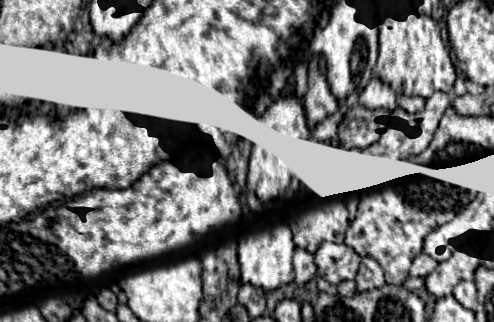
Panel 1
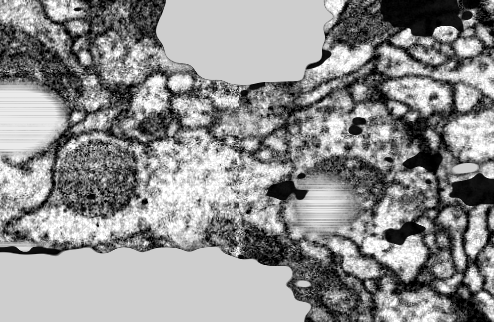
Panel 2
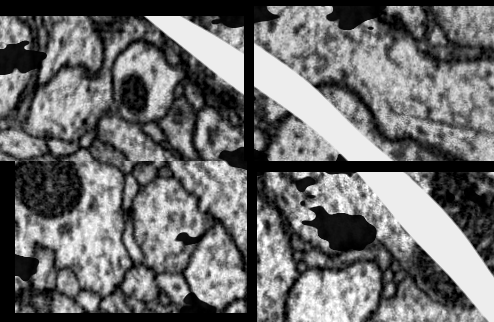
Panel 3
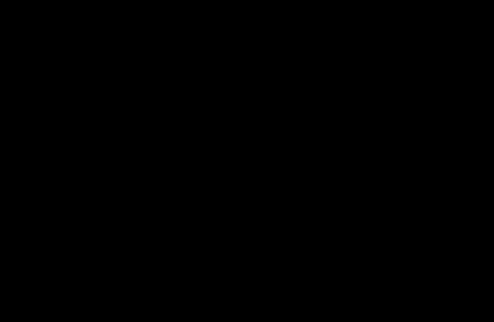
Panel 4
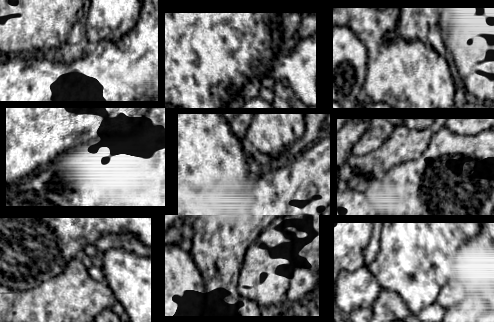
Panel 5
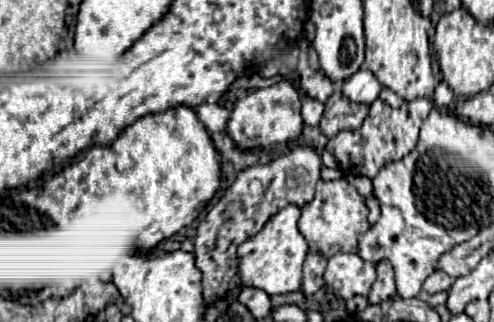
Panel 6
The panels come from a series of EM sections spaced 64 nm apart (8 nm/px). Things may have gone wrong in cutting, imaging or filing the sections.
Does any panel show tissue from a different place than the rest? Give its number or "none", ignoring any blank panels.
2

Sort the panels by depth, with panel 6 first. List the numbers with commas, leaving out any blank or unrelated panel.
6, 1, 5, 3

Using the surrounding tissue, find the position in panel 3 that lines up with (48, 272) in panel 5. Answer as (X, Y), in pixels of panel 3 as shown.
(432, 294)

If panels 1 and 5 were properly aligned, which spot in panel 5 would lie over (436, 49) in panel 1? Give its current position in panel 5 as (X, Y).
(433, 67)

